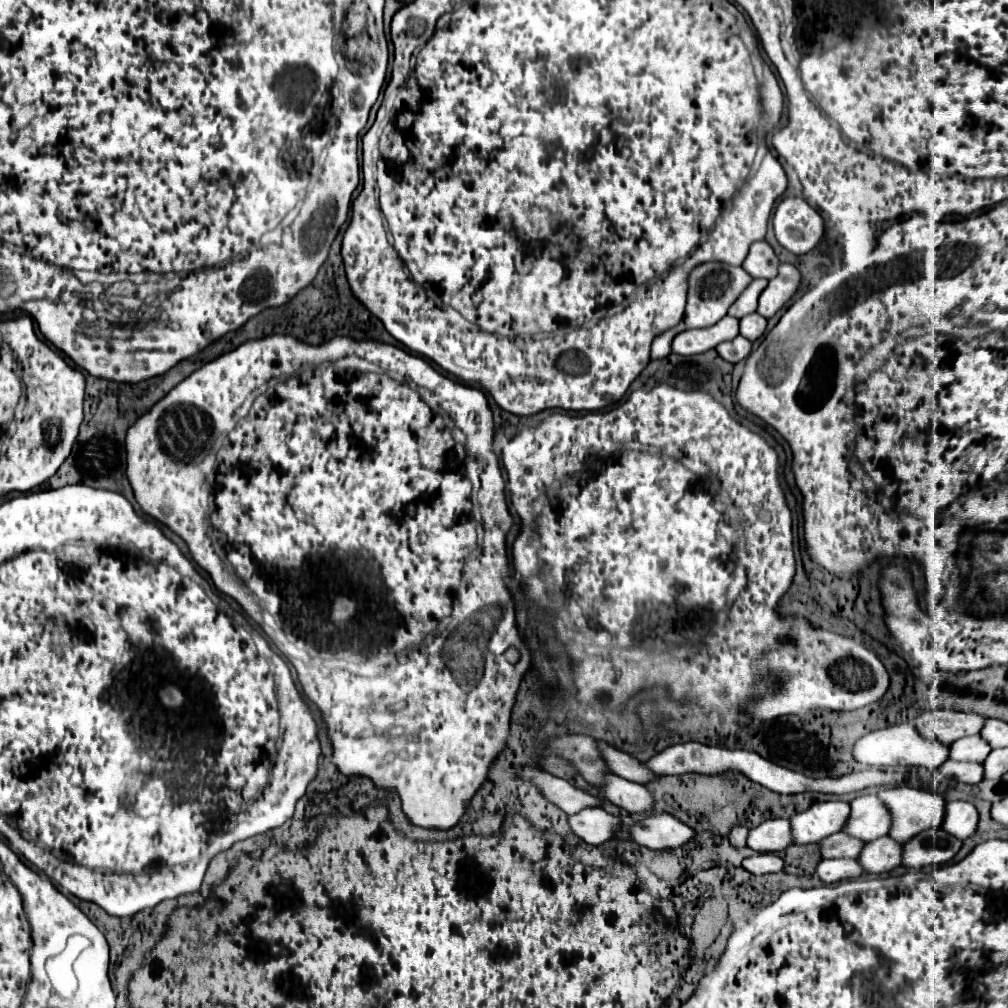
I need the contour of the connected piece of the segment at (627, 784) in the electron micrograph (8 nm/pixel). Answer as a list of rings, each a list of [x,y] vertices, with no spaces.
[[[608,774],[606,776],[606,784],[600,786],[600,794],[616,804],[618,808],[624,808],[628,812],[638,812],[638,814],[646,814],[654,810],[654,798],[648,792],[646,786],[640,786],[636,782],[624,780],[620,776]]]

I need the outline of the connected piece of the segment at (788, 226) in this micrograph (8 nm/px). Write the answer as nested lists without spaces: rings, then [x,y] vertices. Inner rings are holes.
[[[784,198],[776,206],[772,224],[778,242],[792,254],[810,252],[824,236],[822,216],[804,198]]]

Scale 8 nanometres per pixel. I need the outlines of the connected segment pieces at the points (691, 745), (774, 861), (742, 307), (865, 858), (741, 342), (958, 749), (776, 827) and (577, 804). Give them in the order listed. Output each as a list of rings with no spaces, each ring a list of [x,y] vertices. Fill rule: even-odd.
[[[686,742],[686,744],[676,744],[666,748],[664,752],[656,754],[652,760],[646,762],[648,768],[652,768],[652,772],[664,776],[664,774],[688,774],[688,772],[696,772],[696,774],[724,774],[724,772],[740,772],[744,774],[748,780],[758,782],[760,786],[774,790],[778,794],[800,794],[800,792],[824,792],[826,794],[826,778],[822,780],[812,780],[800,772],[792,772],[786,770],[774,762],[764,760],[762,756],[758,756],[756,752],[746,752],[746,750],[728,750],[728,748],[720,748],[720,746],[706,746],[700,742]]]
[[[756,854],[742,862],[742,866],[752,874],[774,874],[784,870],[784,860],[776,854]]]
[[[752,280],[752,284],[738,296],[738,300],[730,306],[728,314],[734,318],[744,318],[758,308],[758,296],[768,286],[768,280]]]
[[[882,836],[878,840],[868,842],[858,860],[864,872],[870,874],[890,872],[902,864],[902,844],[892,840],[890,836]]]
[[[736,336],[734,340],[728,340],[728,342],[718,344],[718,346],[716,346],[716,352],[718,352],[726,362],[736,364],[736,362],[740,362],[740,360],[744,360],[744,358],[750,356],[752,344],[750,344],[750,340],[746,340],[744,336]]]
[[[968,736],[952,744],[952,760],[984,762],[990,752],[992,752],[992,746],[982,736]]]
[[[766,820],[748,836],[748,848],[756,852],[780,852],[790,844],[794,844],[790,820]]]
[[[526,766],[526,768],[520,768],[520,776],[524,776],[524,780],[536,780],[536,784],[540,784],[540,792],[544,792],[544,796],[548,796],[548,800],[552,800],[566,814],[578,814],[584,808],[604,804],[600,796],[588,794],[582,788],[576,788],[570,782],[556,778],[548,772],[540,772],[536,768]]]

